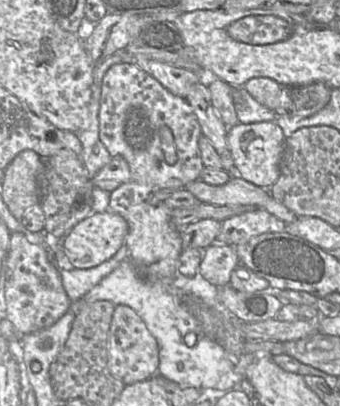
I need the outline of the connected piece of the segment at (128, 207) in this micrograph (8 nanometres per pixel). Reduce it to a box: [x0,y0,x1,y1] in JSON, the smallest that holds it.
[99,63,204,281]

